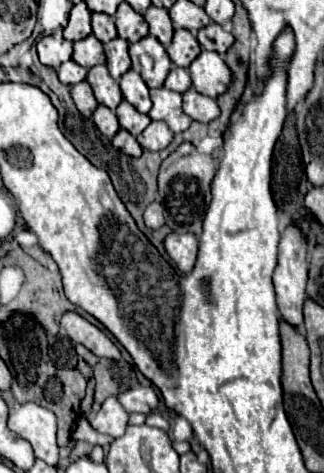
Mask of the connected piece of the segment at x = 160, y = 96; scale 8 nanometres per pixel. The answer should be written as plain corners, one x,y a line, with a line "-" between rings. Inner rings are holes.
156,88
156,90
150,90
150,96
154,106
148,112
148,116
152,120
166,122
174,134
188,130
192,118
188,118
182,110
182,94
166,88

